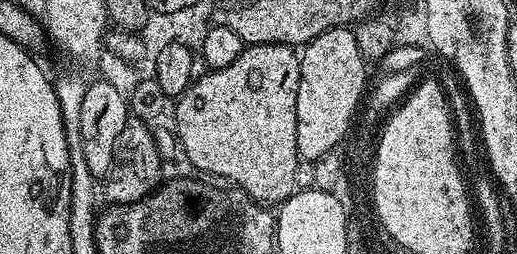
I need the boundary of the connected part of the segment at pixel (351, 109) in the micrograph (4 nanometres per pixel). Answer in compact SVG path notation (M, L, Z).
M332 28L304 45L299 52L301 73L297 95L297 155L302 161L323 158L350 135L367 92L367 61L359 54L353 28Z

